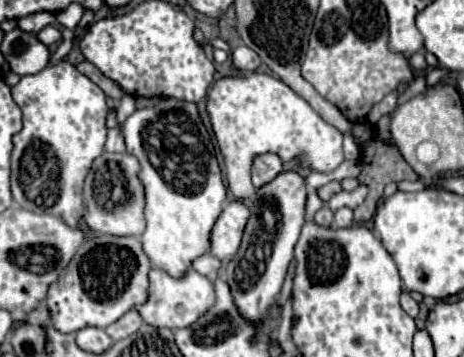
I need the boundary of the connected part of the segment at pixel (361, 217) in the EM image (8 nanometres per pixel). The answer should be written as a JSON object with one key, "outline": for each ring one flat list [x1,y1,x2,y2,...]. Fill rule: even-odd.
{"outline":[[378,138,372,140,362,150,360,160,362,160,362,174,358,180,368,186,368,196,360,206,354,208,354,222,364,224,372,220,376,204,380,202,386,184,402,180,418,180,418,174,406,164,406,160,394,146,384,146,382,140]]}

